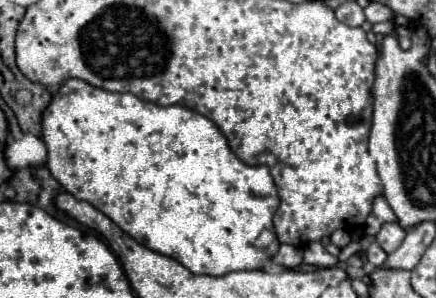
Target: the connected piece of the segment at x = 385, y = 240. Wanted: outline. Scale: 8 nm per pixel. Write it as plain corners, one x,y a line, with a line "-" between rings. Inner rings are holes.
387,223
387,225
383,225
383,229
375,237
375,241
383,247
385,253
393,253
401,245
405,235
407,235
407,231
401,229
397,223

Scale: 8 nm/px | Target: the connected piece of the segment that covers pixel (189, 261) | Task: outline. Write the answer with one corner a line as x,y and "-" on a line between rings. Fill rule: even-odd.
69,79
59,87
59,95
53,95
51,107
47,107
47,111
43,113
43,141
49,151
47,167
67,193
71,193
73,197
77,197
81,201
91,203
95,209
103,211
111,221
115,221
137,243
141,243
143,247
147,247
151,251
157,251
161,255
167,255
167,257
179,261
191,273
219,277
219,275
225,275
231,271
241,271
241,269
261,269
265,258
269,259
279,251
279,243
273,230
273,215
279,207
279,193
277,193
277,187
273,183
269,169
265,165
251,167
251,165
245,165
243,161
239,161
233,155
233,151
229,149
227,139
217,129
217,125
193,109
187,109
183,105
161,107
161,105
143,101
131,93
111,93
111,91
91,87
89,83
85,83
81,79
-
274,240
277,242
277,247
271,247
269,250
269,246

